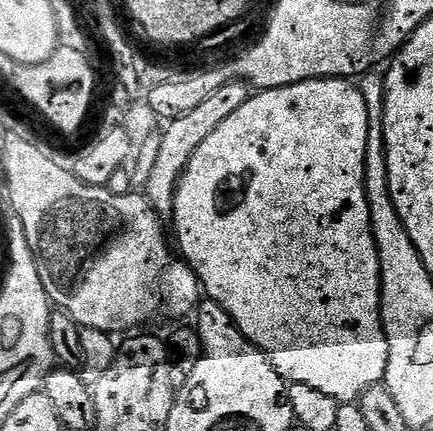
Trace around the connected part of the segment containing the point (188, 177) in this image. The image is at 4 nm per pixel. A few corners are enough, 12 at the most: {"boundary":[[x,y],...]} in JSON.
{"boundary":[[345,79],[259,91],[193,153],[175,235],[283,382],[389,365]]}

